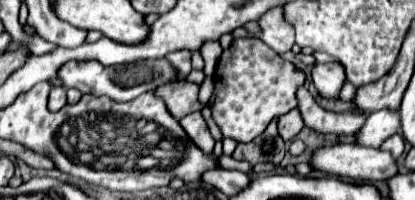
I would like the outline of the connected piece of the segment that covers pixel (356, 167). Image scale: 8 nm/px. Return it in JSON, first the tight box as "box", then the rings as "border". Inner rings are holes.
{"box":[311,144,397,182],"border":[[[359,144],[317,148],[311,154],[311,168],[357,182],[375,182],[397,174],[397,164],[389,152],[365,148]]]}

